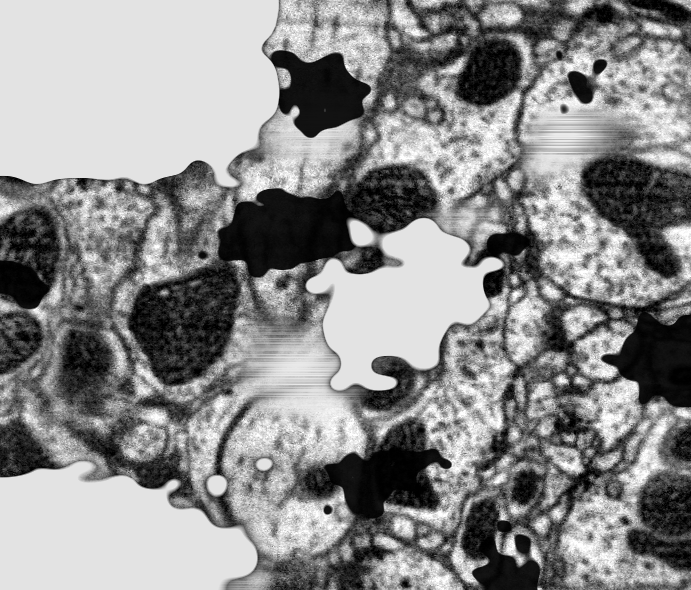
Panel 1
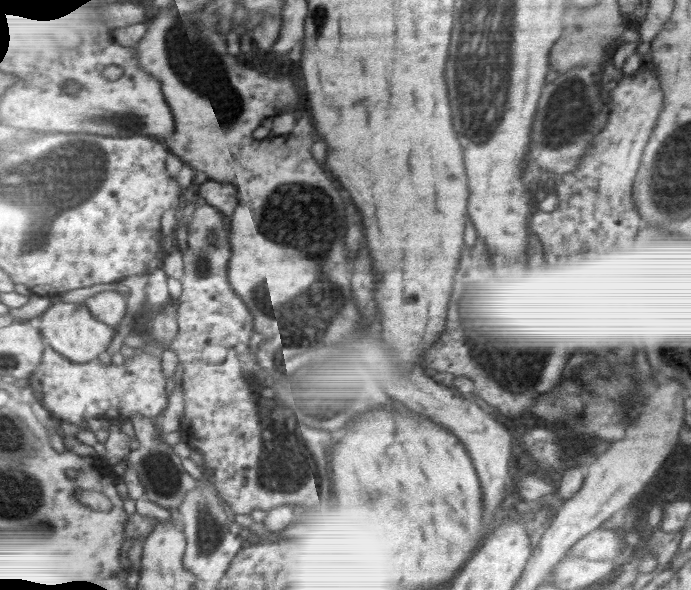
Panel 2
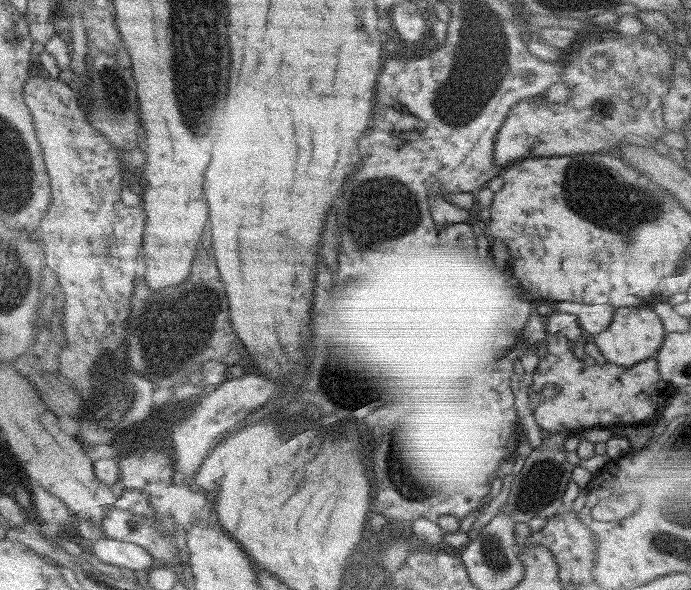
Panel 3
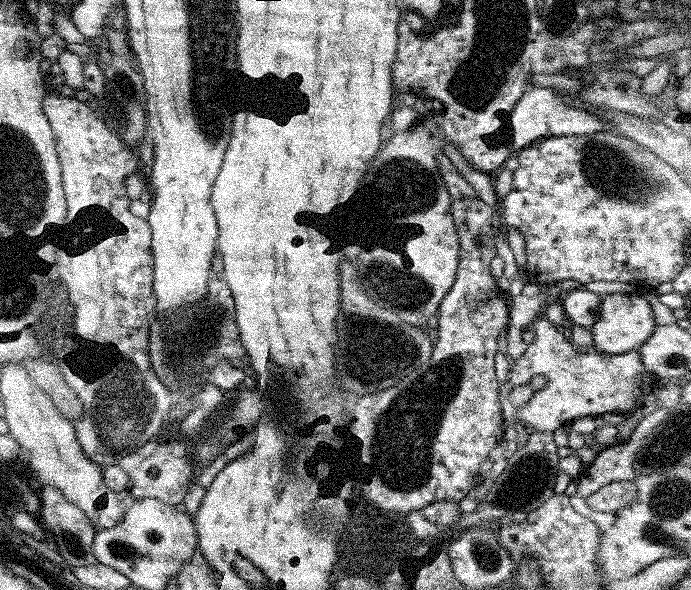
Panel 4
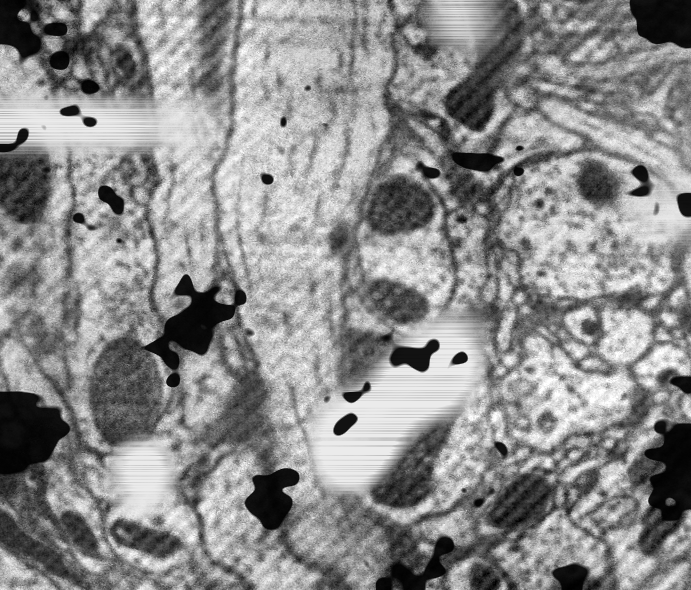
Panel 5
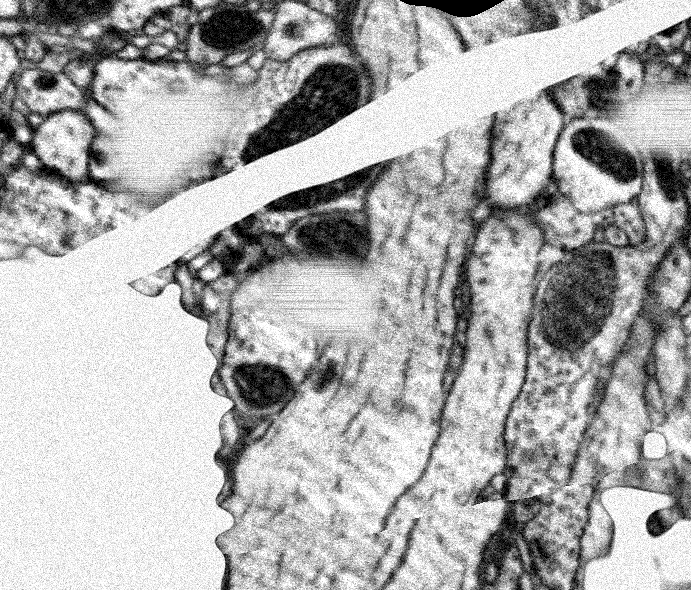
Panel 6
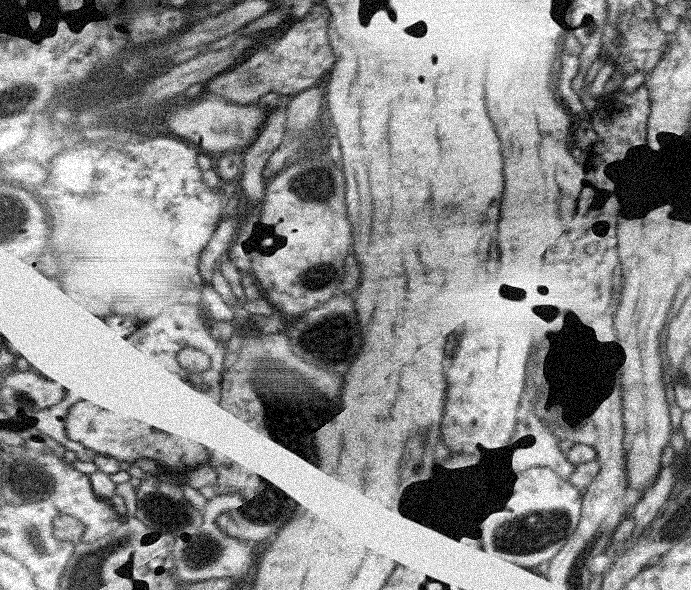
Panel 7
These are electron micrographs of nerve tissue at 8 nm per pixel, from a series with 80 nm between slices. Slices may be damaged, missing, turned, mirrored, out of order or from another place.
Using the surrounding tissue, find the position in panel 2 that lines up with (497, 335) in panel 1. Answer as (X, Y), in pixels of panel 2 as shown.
(189, 321)

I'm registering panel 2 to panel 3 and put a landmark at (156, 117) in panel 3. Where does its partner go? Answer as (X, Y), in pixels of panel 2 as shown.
(523, 125)

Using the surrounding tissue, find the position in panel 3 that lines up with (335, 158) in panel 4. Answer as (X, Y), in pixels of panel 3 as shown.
(317, 180)

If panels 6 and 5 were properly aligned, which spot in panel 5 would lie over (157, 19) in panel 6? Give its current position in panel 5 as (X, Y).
(589, 482)

